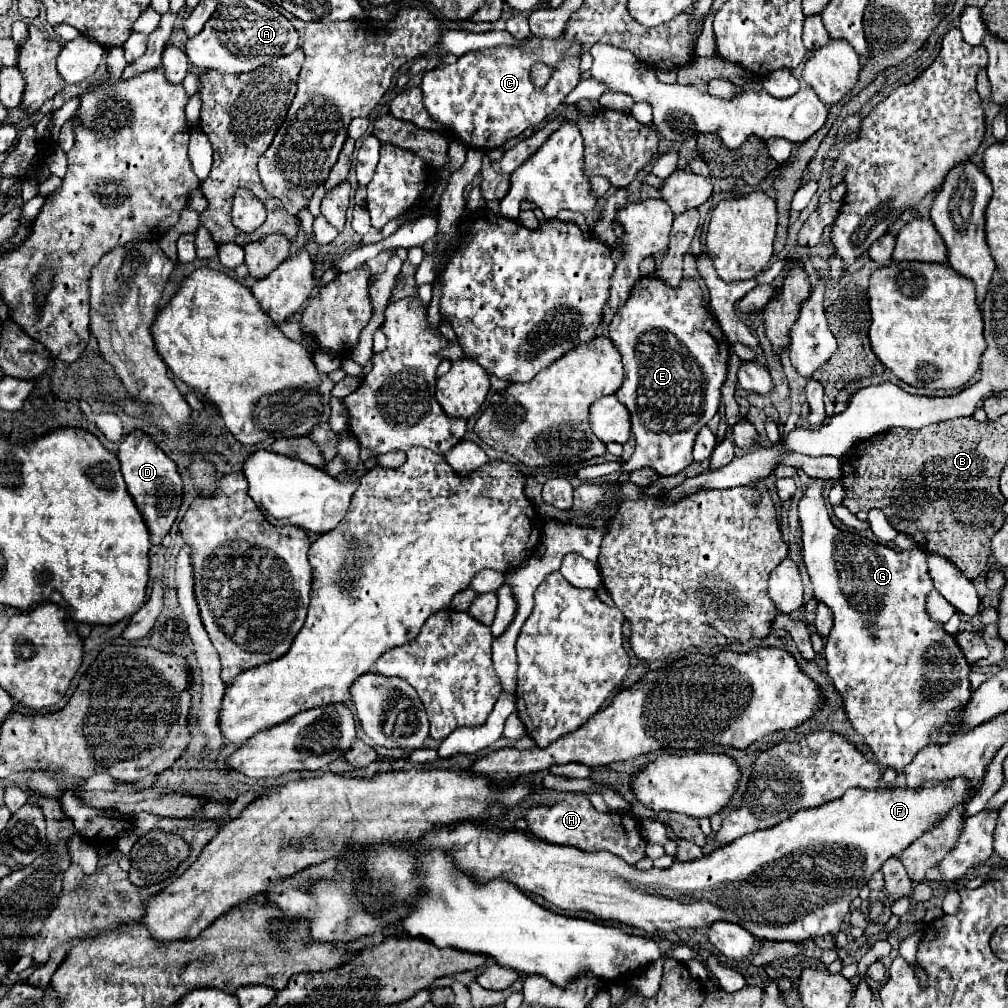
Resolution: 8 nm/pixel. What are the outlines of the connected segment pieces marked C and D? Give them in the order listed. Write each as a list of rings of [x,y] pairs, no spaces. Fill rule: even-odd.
[[[563,38],[539,40],[527,48],[491,48],[467,52],[457,58],[455,64],[427,70],[421,78],[423,102],[431,118],[447,130],[457,142],[477,148],[493,150],[501,148],[505,140],[519,136],[529,126],[541,124],[549,114],[563,104],[565,96],[577,86],[581,48],[571,46]],[[533,64],[555,66],[549,82],[543,88],[533,86],[531,68]]]
[[[133,430],[121,440],[117,458],[121,462],[121,472],[125,476],[127,490],[133,496],[143,520],[147,522],[151,544],[161,544],[163,536],[171,530],[177,518],[183,498],[183,482],[177,464],[159,448],[159,444],[149,434],[141,430]]]

